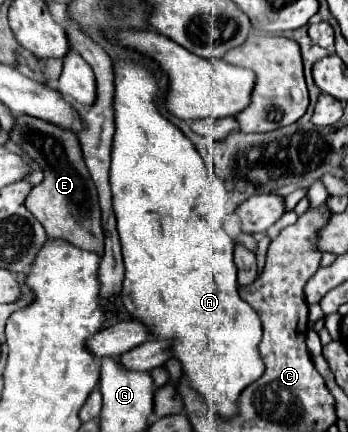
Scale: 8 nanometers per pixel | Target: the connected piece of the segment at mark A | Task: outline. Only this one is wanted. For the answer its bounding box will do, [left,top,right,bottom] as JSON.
[110,60,264,416]

